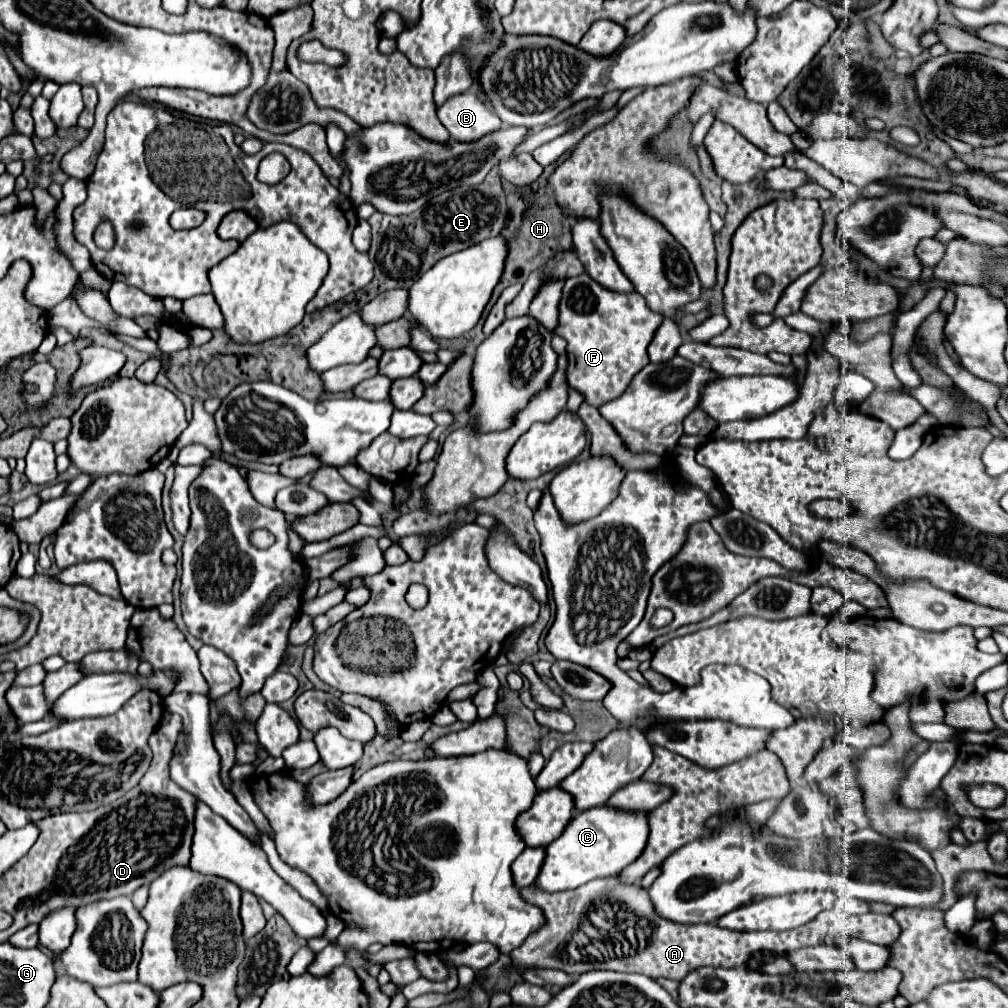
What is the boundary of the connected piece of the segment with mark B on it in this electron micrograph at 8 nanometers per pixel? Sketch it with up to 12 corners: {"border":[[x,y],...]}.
{"border":[[474,92],[438,108],[456,142],[480,140],[502,128]]}

